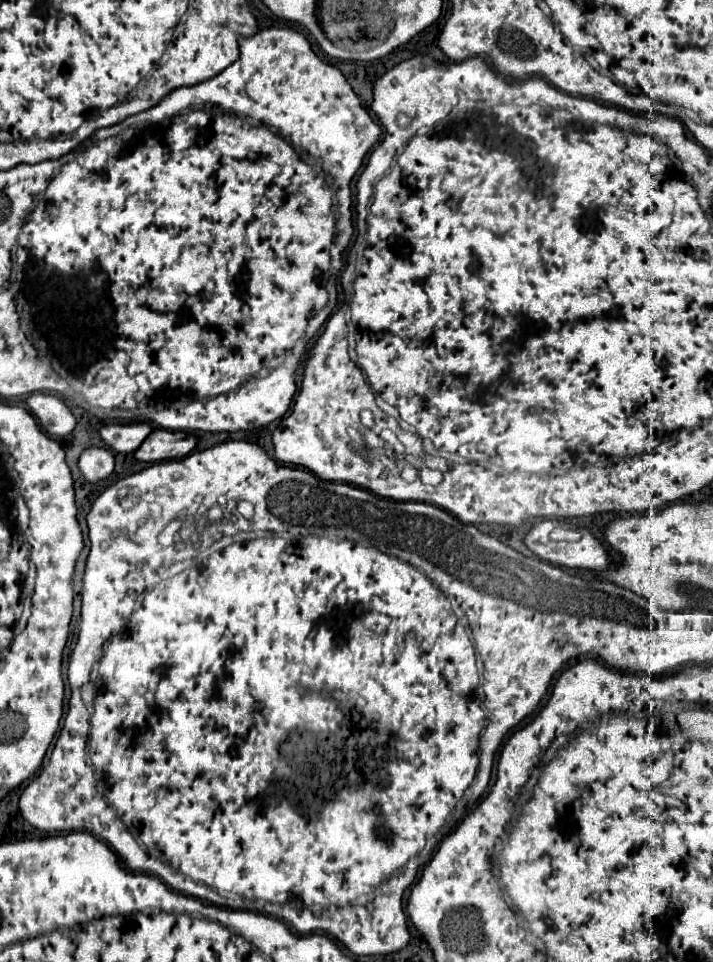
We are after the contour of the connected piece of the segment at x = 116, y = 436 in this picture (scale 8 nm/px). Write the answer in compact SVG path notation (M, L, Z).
M131 422L131 424L107 424L99 430L99 434L113 450L129 454L143 444L143 440L151 434L151 430L153 428L147 422Z

